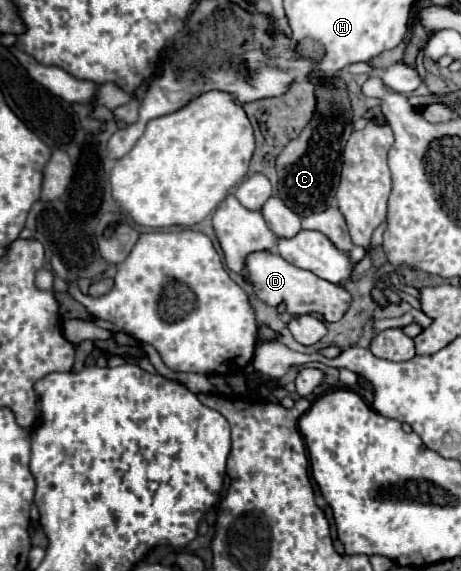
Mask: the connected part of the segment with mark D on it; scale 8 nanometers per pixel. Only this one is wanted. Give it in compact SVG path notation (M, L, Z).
M275 251L249 253L249 257L245 259L245 271L247 271L247 281L251 283L255 295L261 301L265 301L271 307L285 303L285 307L291 315L315 313L331 323L331 321L339 321L345 315L345 311L349 309L351 295L341 285L333 285L325 279L319 279L311 271L303 271L303 269L287 263Z

